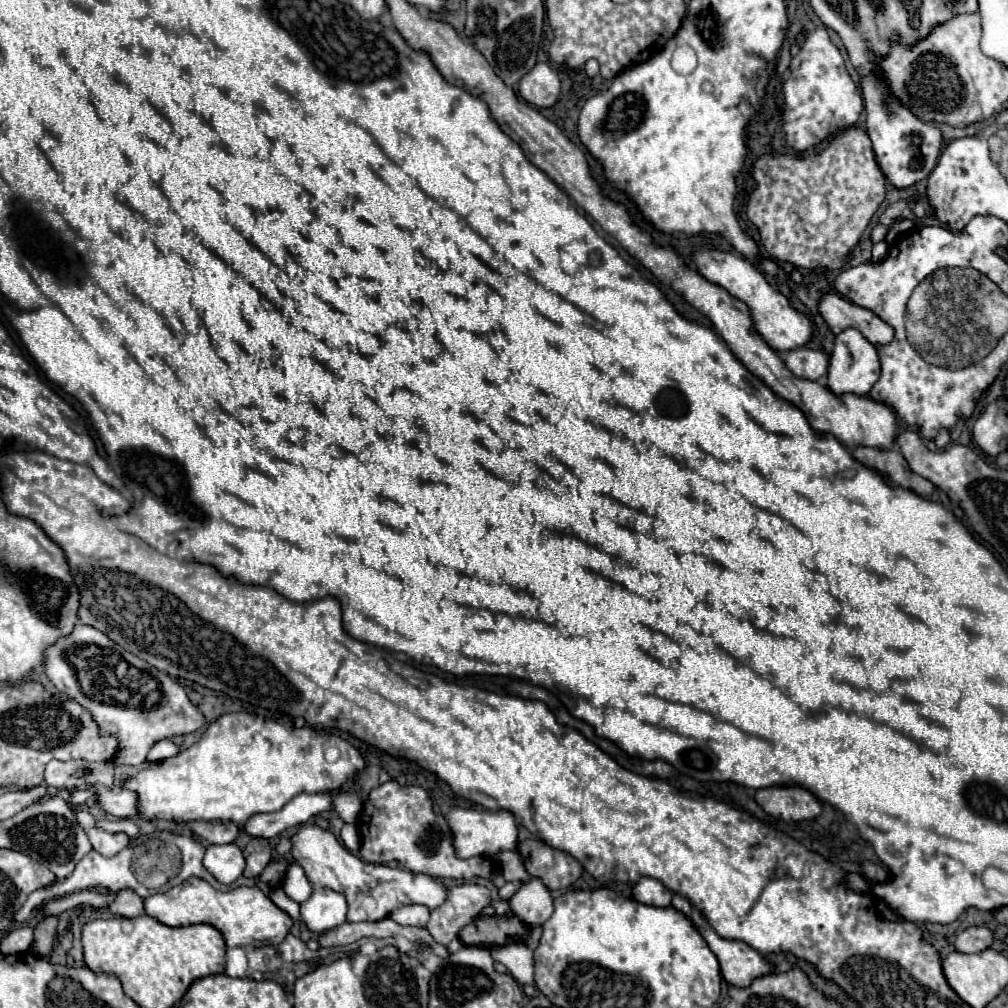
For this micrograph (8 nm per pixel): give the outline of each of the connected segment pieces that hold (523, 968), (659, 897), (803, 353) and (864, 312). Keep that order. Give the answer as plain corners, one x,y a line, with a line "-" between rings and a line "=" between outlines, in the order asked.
509,944
491,950
493,960
501,962
519,984
533,984
533,950
525,944
=
641,878
635,886
633,886
633,898
641,904
649,904
649,906
661,906
661,908
669,908
671,906
671,898
673,892
669,892
659,880
655,878
=
797,348
797,350
787,352
785,364
799,378
819,380
827,374
829,354
821,350
811,350
811,348
=
837,292
821,294
817,308
819,308
821,316
825,318
825,322
829,324
829,328
833,330
833,334
839,334
841,330
853,326
853,328
861,330
861,334
871,344
877,344
877,346
889,344
895,336
895,330
889,324
885,324
877,314
873,314
871,310
861,308
853,302
847,302

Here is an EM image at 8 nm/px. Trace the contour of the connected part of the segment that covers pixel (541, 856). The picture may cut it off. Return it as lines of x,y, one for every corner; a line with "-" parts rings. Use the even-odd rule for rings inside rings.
523,840
519,842
517,852
523,858
527,874
541,880
551,892
569,888
575,880
581,878
583,866
571,854
549,848
541,840

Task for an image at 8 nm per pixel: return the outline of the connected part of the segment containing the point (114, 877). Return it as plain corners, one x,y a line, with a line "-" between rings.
127,846
125,850
121,850
117,856
113,858
105,858
101,854
97,854
95,850
91,850
73,870
71,876
67,876
65,880
59,880
55,884
51,884
47,890
49,890
49,898
61,898
61,896
67,896
67,894
73,894
73,892
81,892
81,890
87,890
87,888
105,888
105,890
113,890
113,892
119,892
123,888
131,888
135,890
141,898
147,898
153,894
153,890
147,890
143,884
139,884
131,872
131,858
133,858
133,848

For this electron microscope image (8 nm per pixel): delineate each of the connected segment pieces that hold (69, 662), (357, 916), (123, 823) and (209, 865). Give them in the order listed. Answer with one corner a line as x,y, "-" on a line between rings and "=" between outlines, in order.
77,624
75,630
67,636
57,640
55,646
47,648
45,658
45,674
55,684
59,692
63,692
67,698
79,702
89,710
91,718
97,722
101,734
113,734
117,738
117,752
119,756
113,756
113,764
129,764
129,766
141,766
145,762
147,752
151,746
163,738
171,738
175,734
191,734
197,728
203,726
203,714
193,706
175,680
171,680
169,674
159,672
155,666
149,666
149,662
133,656
131,652
117,646
117,642
109,640
103,632
95,630
87,624
=
303,826
293,838
293,858
305,870
307,880
313,886
331,888
341,892
347,900
347,920
345,922
377,922
387,918
393,910
411,904
423,904
427,908
437,908
445,898
447,890
443,882
433,880
425,874
413,874
401,868
389,868
383,864
369,864
363,858
353,856
329,830
317,826
=
97,820
97,826
101,826
107,832
125,832
129,838
137,838
139,836
139,826
133,820
119,820
119,822
111,822
111,820
=
211,844
207,846
203,866
223,884
235,882
245,868
245,858
237,844

